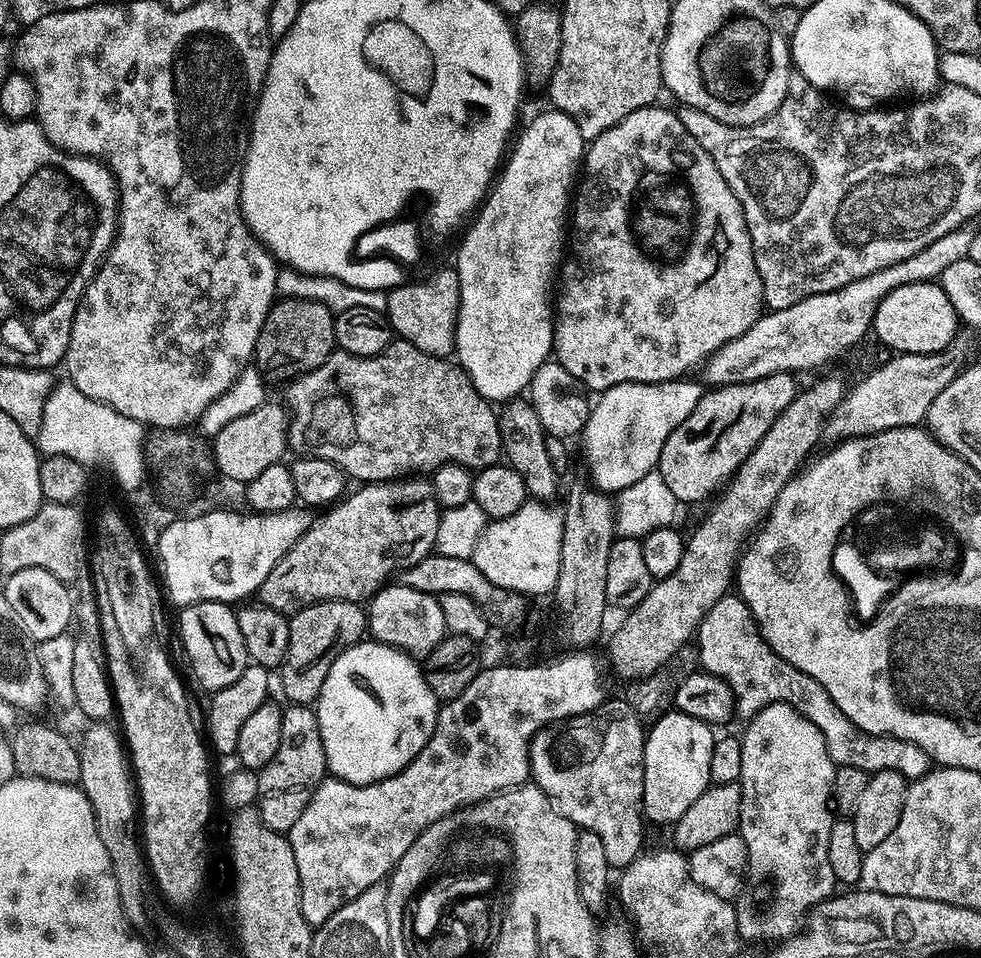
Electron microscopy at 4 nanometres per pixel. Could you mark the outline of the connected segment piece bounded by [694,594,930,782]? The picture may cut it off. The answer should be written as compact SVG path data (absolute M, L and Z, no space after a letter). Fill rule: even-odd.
M727 594L710 606L695 631L694 645L699 667L728 684L737 717L751 718L771 704L789 704L818 728L826 742L826 750L837 766L858 766L858 770L869 774L894 770L909 782L922 778L930 770L928 755L918 745L909 740L872 736L862 731L846 718L846 714L842 714L842 710L838 710L838 706L834 706L830 694L826 694L810 674L802 674L802 670L778 658L760 636L756 620L739 595Z

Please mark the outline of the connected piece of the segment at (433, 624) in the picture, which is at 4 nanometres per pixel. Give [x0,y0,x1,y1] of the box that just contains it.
[366,582,446,658]

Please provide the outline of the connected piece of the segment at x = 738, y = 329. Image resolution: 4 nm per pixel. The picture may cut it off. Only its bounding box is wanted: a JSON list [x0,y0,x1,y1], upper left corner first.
[552,107,766,394]

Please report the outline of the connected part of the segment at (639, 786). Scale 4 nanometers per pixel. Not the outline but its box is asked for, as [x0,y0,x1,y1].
[528,699,646,870]

